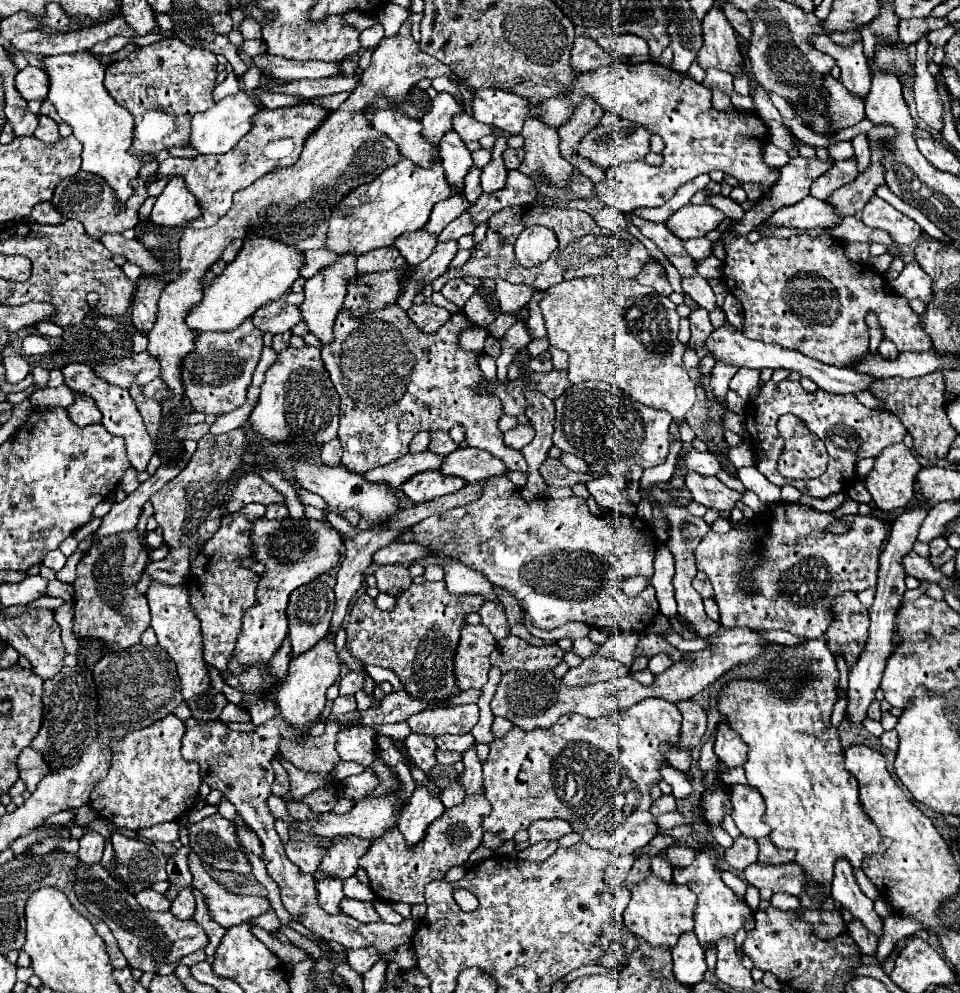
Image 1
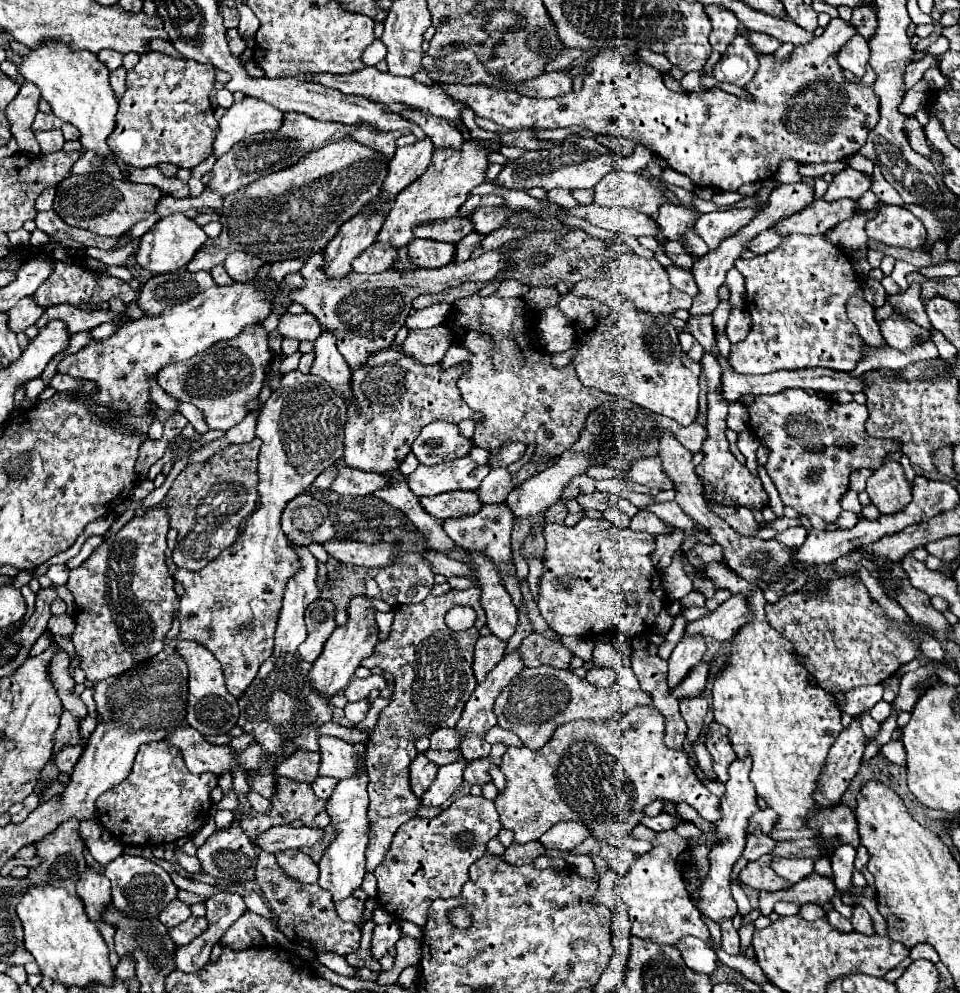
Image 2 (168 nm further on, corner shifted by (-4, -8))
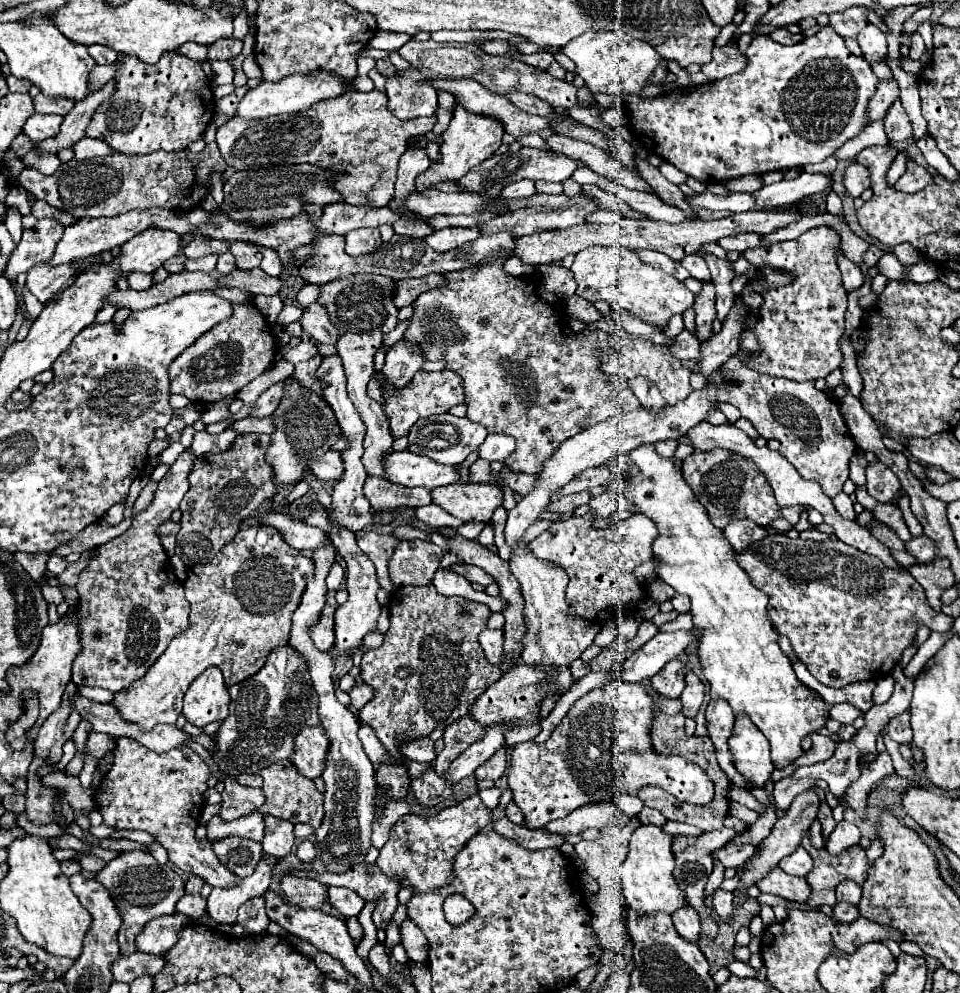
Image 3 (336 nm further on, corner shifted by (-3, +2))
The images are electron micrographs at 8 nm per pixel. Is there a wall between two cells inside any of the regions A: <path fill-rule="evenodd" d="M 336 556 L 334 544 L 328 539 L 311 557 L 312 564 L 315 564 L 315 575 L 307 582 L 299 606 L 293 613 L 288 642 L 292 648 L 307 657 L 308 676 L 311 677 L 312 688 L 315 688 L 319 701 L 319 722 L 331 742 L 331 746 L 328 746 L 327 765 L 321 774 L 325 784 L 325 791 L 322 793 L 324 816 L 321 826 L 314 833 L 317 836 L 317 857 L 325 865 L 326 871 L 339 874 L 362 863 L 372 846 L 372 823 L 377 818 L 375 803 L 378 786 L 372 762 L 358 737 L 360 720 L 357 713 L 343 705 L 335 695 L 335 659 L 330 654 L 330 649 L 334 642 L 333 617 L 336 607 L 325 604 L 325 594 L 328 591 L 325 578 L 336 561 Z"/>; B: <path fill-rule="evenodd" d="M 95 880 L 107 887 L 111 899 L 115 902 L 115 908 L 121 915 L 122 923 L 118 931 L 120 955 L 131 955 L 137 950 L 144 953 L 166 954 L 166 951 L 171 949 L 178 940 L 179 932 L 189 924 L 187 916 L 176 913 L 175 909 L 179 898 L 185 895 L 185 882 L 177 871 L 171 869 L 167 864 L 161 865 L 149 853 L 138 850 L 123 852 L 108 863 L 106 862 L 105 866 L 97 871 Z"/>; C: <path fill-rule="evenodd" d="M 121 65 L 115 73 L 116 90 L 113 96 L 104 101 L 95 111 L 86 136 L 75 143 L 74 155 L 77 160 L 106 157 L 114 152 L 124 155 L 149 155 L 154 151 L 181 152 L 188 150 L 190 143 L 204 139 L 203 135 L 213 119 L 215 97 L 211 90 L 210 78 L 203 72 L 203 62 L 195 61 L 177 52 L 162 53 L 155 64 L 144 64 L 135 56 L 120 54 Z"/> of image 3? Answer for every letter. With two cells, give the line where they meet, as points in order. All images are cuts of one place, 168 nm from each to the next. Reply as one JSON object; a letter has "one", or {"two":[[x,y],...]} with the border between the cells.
{"A":{"two":[[326,604],[308,629],[308,633],[315,647],[329,652]]},"B":{"two":[[175,913],[171,912],[149,920],[135,938],[135,946],[138,949]]},"C":{"two":[[86,136],[104,140],[114,151]]}}

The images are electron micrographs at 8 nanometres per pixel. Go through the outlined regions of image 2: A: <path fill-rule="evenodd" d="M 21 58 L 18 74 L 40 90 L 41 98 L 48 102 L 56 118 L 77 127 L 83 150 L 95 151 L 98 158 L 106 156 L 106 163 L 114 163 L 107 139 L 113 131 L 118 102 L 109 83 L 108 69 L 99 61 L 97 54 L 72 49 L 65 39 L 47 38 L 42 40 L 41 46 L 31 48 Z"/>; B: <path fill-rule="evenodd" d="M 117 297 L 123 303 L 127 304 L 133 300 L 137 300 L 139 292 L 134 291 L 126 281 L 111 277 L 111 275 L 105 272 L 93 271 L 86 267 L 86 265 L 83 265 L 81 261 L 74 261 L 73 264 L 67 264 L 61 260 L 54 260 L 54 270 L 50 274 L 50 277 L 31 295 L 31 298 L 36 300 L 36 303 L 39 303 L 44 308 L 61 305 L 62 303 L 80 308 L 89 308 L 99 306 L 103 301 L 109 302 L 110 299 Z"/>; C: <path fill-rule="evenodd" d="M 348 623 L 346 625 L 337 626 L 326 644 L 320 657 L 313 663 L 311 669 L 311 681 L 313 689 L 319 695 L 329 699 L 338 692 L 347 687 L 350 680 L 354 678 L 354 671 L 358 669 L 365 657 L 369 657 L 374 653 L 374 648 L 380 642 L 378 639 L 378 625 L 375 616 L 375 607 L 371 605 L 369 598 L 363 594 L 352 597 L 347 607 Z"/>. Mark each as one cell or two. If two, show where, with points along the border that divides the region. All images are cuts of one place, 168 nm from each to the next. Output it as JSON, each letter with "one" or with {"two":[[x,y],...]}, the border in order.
{"A":"one","B":"one","C":"one"}

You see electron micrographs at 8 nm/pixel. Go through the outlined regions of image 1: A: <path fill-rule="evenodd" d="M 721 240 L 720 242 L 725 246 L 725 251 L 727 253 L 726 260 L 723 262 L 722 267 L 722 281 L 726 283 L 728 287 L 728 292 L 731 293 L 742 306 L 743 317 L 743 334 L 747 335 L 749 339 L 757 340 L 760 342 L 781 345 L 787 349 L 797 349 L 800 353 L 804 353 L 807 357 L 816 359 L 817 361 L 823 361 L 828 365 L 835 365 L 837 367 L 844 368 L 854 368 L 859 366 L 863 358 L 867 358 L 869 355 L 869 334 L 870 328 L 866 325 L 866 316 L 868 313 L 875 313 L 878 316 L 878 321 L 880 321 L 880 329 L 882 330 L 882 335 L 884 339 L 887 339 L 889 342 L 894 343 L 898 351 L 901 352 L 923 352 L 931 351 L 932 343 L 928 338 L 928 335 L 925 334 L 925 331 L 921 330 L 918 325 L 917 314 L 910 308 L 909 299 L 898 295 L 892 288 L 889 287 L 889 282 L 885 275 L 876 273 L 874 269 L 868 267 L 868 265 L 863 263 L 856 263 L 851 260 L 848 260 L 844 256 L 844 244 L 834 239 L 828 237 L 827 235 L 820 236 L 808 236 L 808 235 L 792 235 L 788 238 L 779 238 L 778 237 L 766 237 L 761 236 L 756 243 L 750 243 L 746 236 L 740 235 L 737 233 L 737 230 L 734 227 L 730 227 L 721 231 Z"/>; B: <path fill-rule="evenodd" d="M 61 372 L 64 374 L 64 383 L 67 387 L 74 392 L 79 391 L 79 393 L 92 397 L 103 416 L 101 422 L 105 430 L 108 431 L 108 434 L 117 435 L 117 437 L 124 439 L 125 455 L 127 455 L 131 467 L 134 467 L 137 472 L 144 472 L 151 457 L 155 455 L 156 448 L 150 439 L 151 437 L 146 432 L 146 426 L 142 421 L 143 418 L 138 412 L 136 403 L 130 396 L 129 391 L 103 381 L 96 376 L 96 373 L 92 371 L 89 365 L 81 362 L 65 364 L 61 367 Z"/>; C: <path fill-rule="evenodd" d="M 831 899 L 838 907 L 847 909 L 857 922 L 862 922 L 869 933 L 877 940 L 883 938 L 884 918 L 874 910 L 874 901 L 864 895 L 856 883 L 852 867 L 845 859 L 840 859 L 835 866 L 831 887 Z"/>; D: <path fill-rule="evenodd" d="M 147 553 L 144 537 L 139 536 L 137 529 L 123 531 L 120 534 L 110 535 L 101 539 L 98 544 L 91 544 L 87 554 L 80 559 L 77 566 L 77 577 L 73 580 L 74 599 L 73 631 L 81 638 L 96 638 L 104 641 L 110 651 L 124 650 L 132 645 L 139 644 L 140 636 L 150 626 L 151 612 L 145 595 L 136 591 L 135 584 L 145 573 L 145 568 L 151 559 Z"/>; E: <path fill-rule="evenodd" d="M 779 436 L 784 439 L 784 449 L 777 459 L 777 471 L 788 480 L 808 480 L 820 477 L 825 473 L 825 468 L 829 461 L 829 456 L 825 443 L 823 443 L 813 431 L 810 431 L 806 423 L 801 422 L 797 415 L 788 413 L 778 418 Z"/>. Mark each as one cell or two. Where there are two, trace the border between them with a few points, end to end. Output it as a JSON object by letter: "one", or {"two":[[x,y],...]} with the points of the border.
{"A":"one","B":"one","C":"one","D":"one","E":"one"}

